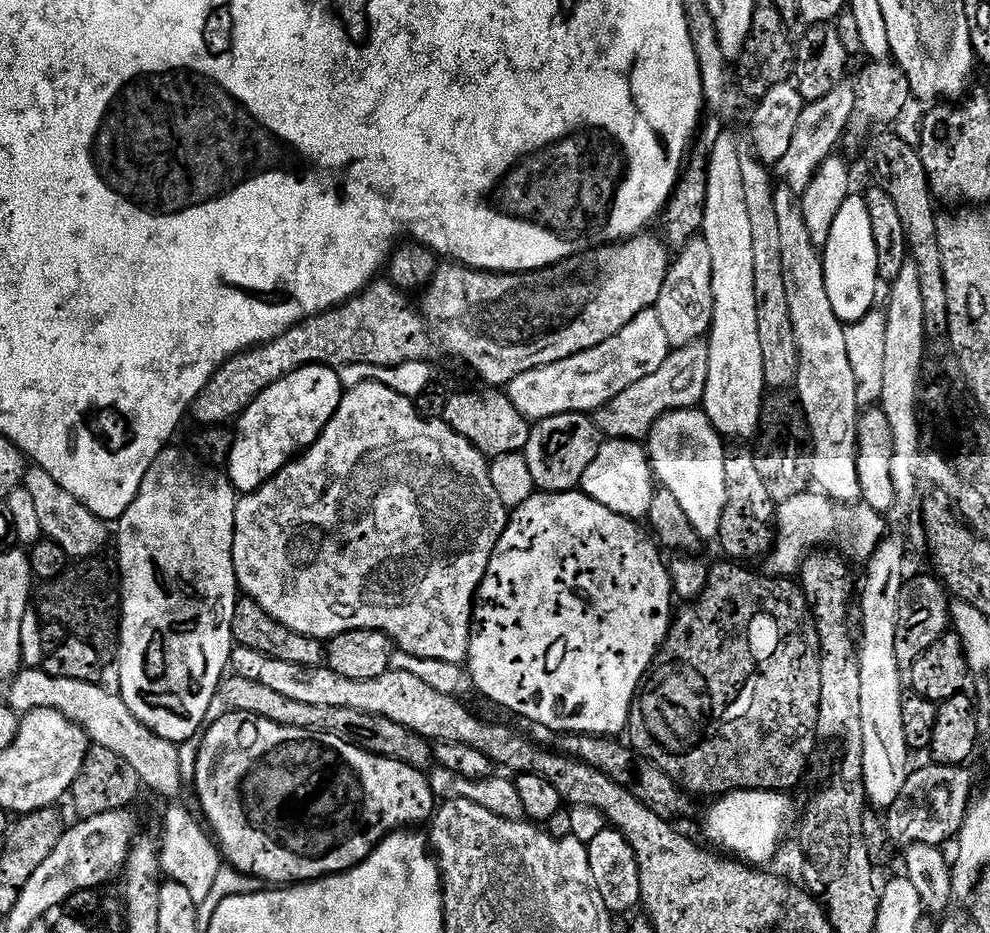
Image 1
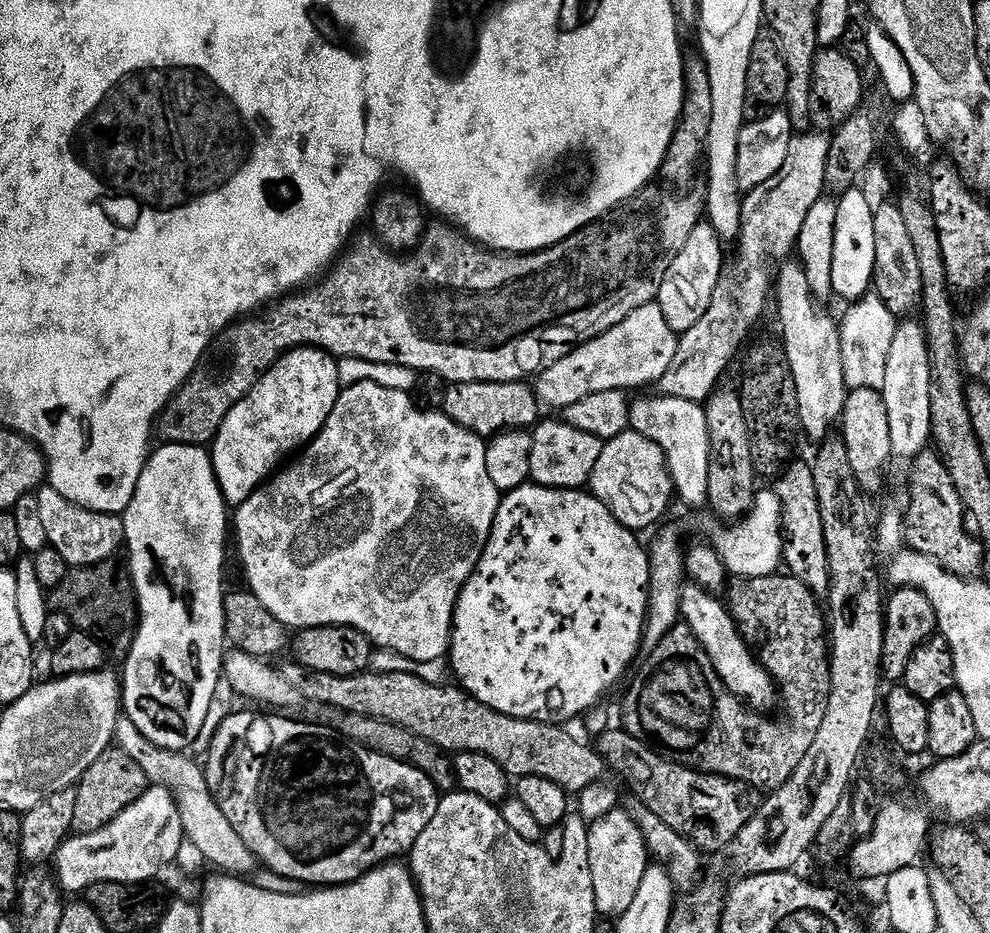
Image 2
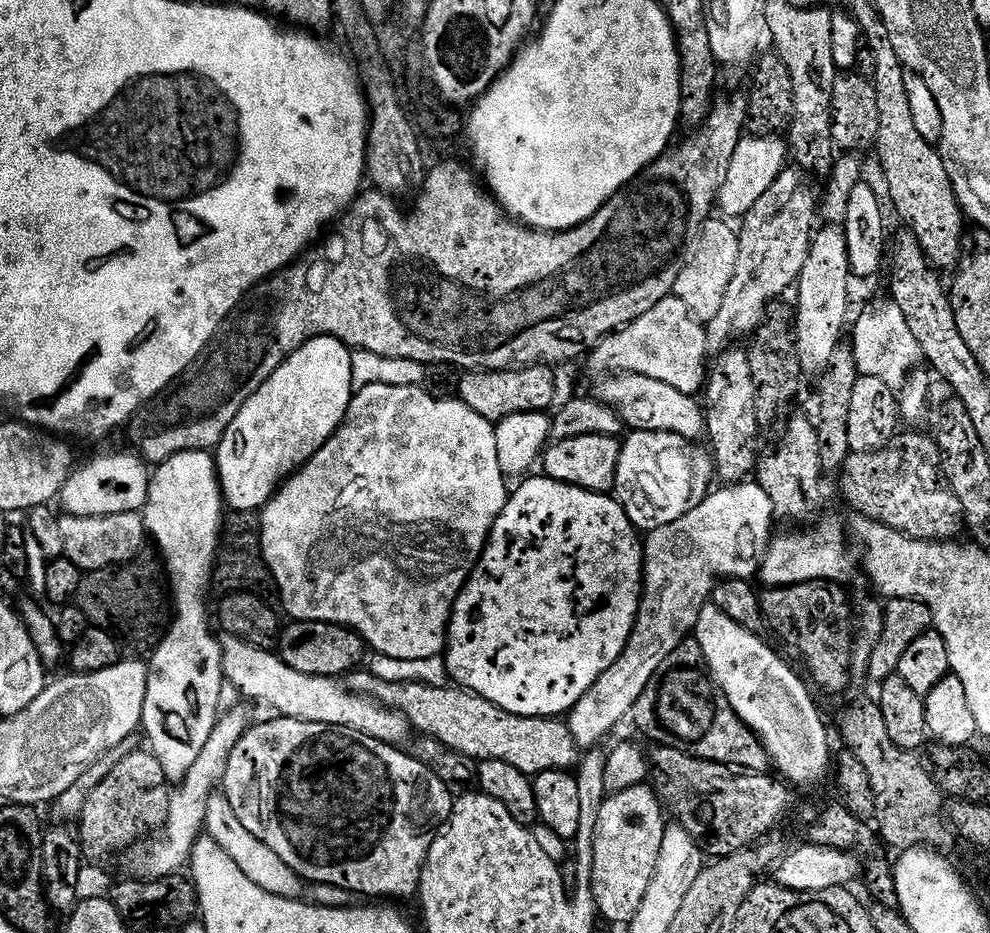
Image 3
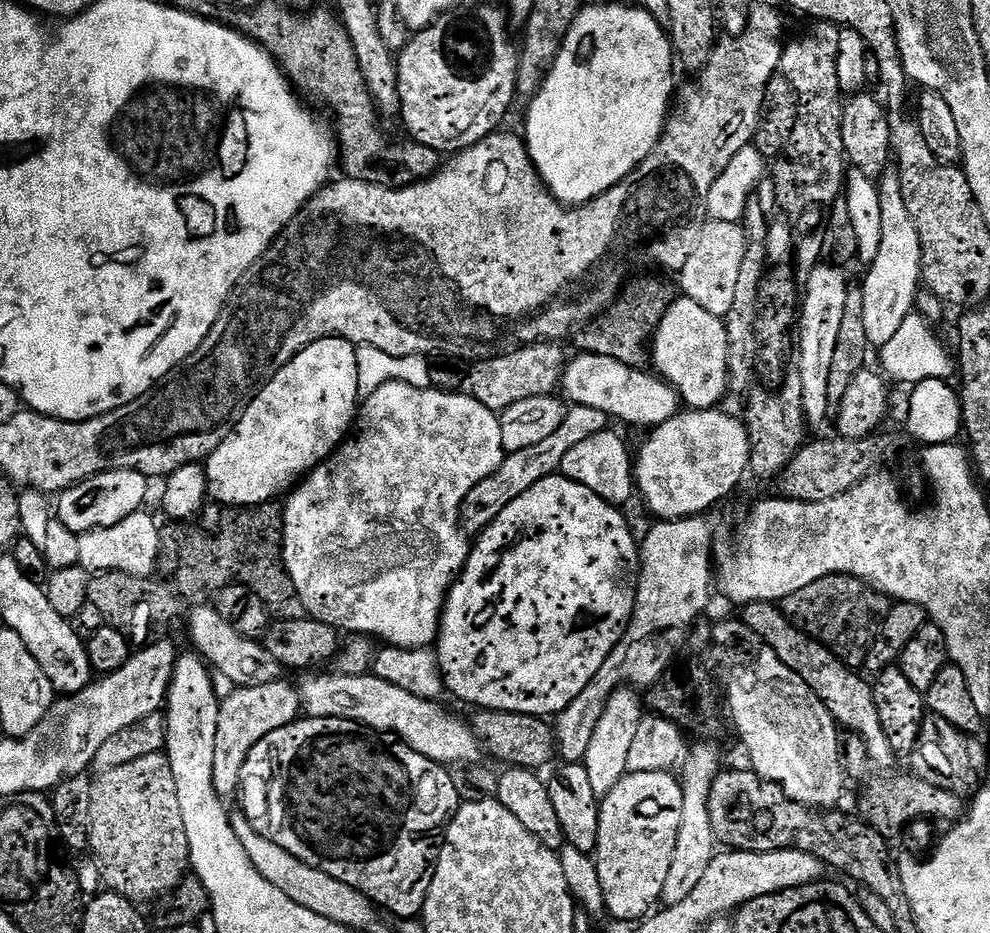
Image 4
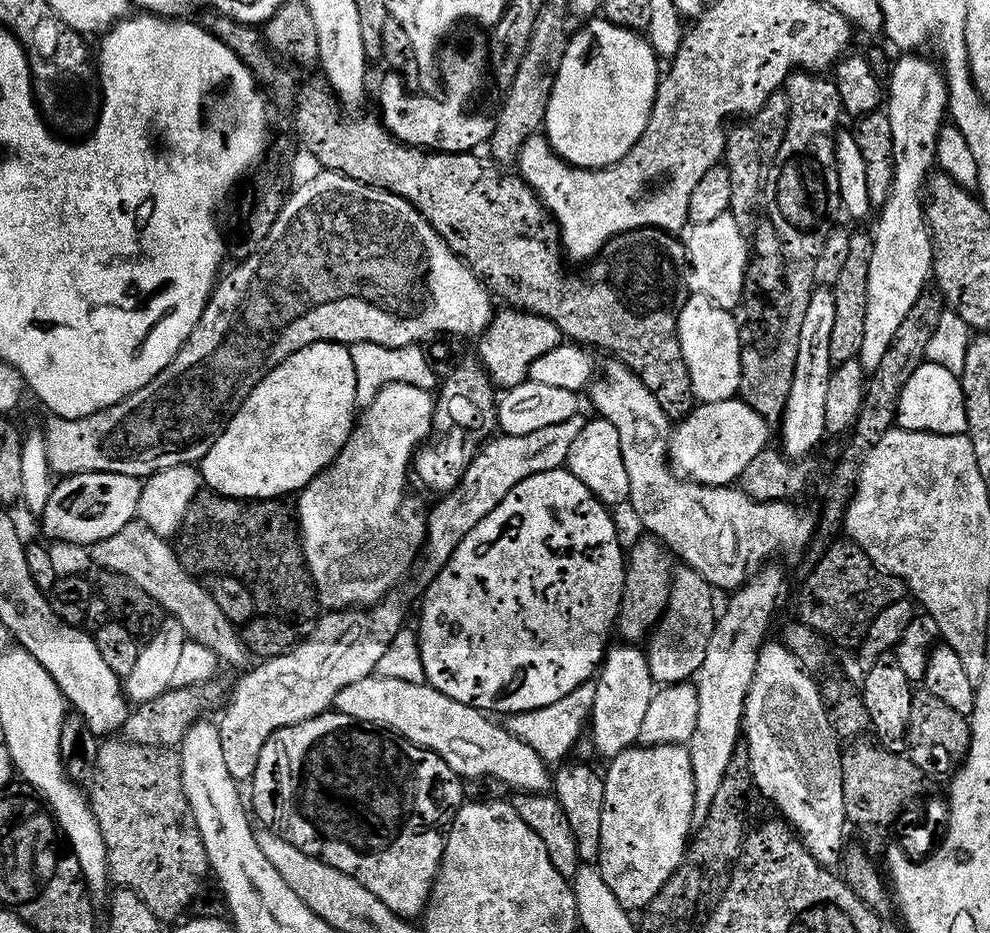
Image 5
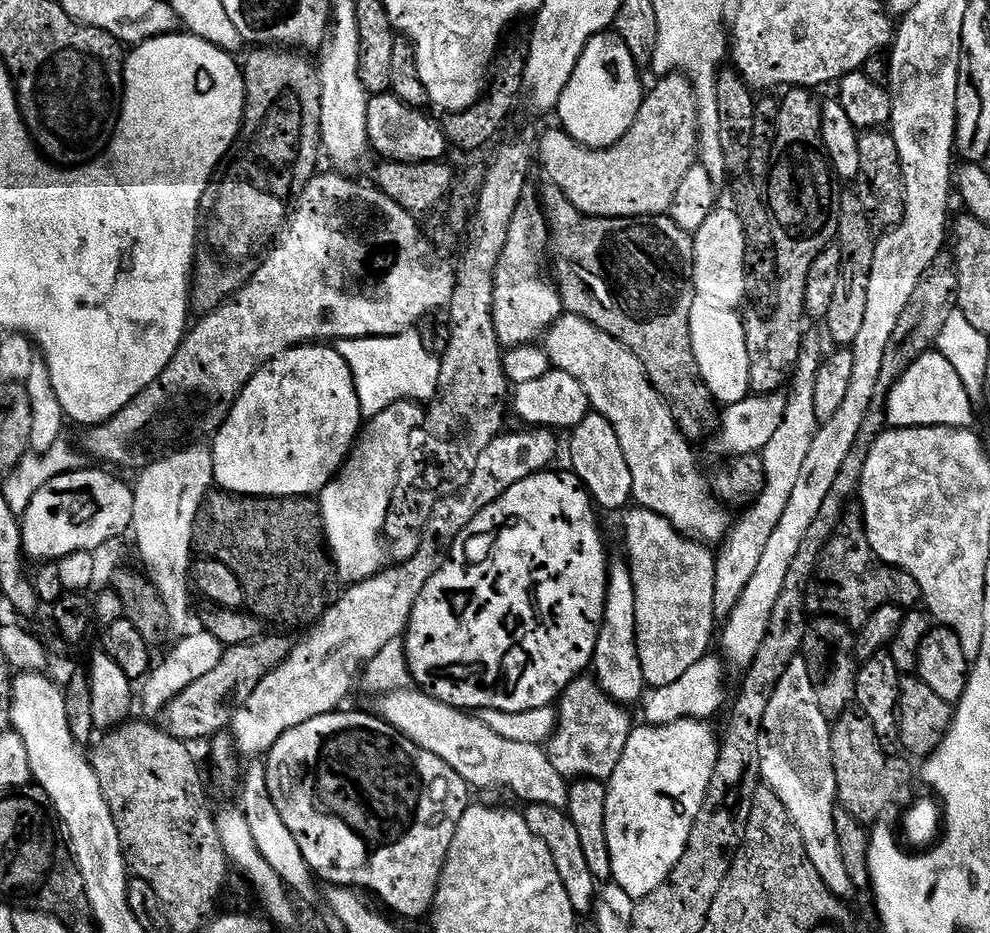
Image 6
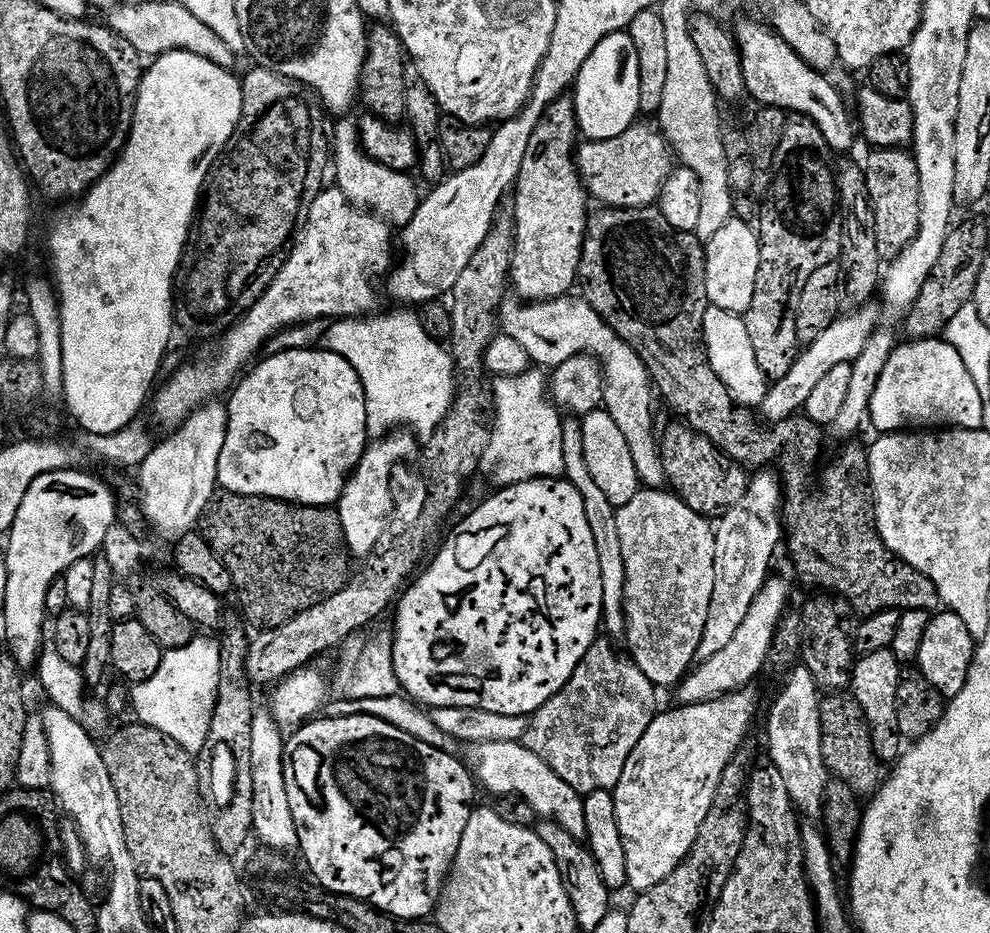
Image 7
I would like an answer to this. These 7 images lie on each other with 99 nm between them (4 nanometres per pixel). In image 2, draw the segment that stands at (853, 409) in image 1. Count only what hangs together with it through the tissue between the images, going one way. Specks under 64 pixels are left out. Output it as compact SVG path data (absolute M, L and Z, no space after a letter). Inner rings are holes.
M788 262L783 268L784 273L778 276L774 288L774 304L780 307L780 328L784 331L782 351L794 374L794 386L798 386L801 429L807 439L809 436L824 442L829 439L828 431L841 423L850 391L842 370L840 329L837 321L832 321L816 305L819 303L810 290L810 278L806 278L804 265Z

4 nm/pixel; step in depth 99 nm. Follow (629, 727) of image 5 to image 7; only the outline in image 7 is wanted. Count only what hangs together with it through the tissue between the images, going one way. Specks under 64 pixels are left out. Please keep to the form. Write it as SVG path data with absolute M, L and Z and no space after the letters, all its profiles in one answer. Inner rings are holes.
M579 419L564 420L562 458L566 458L564 476L572 483L574 490L582 494L582 502L586 506L586 522L590 525L590 534L594 534L594 547L598 550L598 567L602 570L603 631L612 638L623 637L625 635L626 562L622 559L622 533L618 530L616 507L610 502L610 498L606 498L606 493L596 485L594 478L590 475L590 470L586 467L586 454L582 451L582 426Z

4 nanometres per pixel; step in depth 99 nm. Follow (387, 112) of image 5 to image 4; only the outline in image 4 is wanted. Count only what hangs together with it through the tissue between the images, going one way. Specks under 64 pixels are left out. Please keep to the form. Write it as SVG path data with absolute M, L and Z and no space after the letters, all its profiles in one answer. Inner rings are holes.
M476 4L473 8L461 6L451 8L449 12L442 12L427 28L419 29L409 39L406 47L396 56L396 74L398 76L398 98L400 99L399 119L404 120L404 128L409 132L411 139L422 146L430 146L435 152L441 154L455 154L463 152L464 149L482 142L492 132L501 127L504 115L512 108L512 100L517 99L516 94L516 75L518 74L518 62L520 53L517 41L512 41L513 33L510 31L510 21L503 7L495 8L492 4Z

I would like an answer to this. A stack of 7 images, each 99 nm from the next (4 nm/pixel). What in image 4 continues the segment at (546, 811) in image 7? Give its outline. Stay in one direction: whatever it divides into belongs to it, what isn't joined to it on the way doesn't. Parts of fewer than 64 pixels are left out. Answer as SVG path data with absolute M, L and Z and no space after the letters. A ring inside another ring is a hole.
M371 674L335 675L316 676L299 685L302 708L308 716L357 720L365 728L375 728L381 734L395 734L435 764L474 764L481 759L482 745L475 732L465 721L463 724L458 717L451 716L443 708L443 703L418 698L410 694L410 690L392 686L390 682Z

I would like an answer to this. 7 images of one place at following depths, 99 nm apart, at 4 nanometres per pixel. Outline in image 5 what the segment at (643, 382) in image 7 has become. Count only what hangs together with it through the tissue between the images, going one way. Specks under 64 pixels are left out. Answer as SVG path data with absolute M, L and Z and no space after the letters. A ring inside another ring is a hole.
M612 362L612 365L604 372L604 380L597 379L595 383L591 385L590 393L592 392L592 404L597 408L599 415L603 419L610 422L610 426L614 426L614 430L618 430L618 438L622 438L622 458L626 458L626 474L630 474L630 494L628 495L630 501L630 508L636 511L636 516L640 519L640 524L645 528L645 533L651 534L656 540L668 549L671 553L674 553L684 559L683 563L687 567L692 568L698 574L702 574L702 578L706 578L706 582L712 585L713 589L720 590L725 588L728 594L735 593L737 590L744 587L757 572L761 571L769 563L768 560L775 552L799 552L803 553L805 549L812 543L814 539L814 533L818 527L817 521L812 520L804 512L799 512L795 507L797 506L792 502L781 502L778 504L763 504L762 502L754 502L745 494L739 487L729 486L726 488L711 488L705 484L696 484L693 480L687 478L681 478L674 471L670 463L670 433L673 431L673 421L668 421L665 405L658 402L658 398L654 398L654 394L650 394L650 390L646 390L646 386L642 381L635 376L632 371L626 367L626 365L619 362Z

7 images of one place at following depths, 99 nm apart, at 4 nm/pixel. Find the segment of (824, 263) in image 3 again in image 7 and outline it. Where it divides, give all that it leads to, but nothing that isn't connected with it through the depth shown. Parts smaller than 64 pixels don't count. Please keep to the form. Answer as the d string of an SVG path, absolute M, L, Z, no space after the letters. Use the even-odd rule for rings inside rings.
M760 470L749 479L746 495L727 514L719 517L715 525L714 598L710 598L710 614L706 618L706 630L702 630L697 661L714 658L718 650L734 639L738 626L742 626L746 614L750 614L754 598L773 571L772 559L780 544L780 520L782 524L785 504L781 477L775 471Z

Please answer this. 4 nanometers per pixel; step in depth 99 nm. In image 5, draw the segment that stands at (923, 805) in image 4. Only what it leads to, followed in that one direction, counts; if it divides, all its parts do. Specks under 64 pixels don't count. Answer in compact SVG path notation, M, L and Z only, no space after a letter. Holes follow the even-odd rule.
M866 738L853 741L841 755L843 776L843 806L848 824L862 830L884 830L899 821L900 816L928 786L924 771L907 755L868 742Z

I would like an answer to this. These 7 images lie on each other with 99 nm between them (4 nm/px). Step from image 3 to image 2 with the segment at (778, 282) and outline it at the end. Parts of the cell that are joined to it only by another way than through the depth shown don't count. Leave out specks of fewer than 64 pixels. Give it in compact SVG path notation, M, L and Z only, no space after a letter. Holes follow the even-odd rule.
M808 132L805 136L793 135L790 142L790 154L786 154L786 166L782 166L780 173L770 182L766 182L763 188L756 188L753 192L743 197L740 209L740 285L736 288L736 309L729 314L728 320L712 320L711 315L701 318L689 332L683 333L679 339L676 350L676 363L669 368L668 373L658 381L658 392L662 396L674 398L686 398L690 402L700 404L707 401L713 392L717 391L720 379L724 371L732 364L744 335L759 322L764 316L764 307L770 304L770 293L774 288L774 276L767 272L768 260L780 260L784 262L788 256L797 251L798 241L802 234L802 226L806 222L806 216L810 210L825 195L824 187L829 183L826 178L826 162L830 154L832 141L829 133Z

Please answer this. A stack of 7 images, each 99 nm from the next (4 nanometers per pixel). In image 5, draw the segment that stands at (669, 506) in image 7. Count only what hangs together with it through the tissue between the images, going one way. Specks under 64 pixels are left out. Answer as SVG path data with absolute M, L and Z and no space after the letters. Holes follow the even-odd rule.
M684 566L681 569L681 572L679 569L675 573L668 608L655 625L646 644L650 674L660 686L682 684L695 677L702 662L706 662L706 646L710 646L710 638L714 634L718 619L712 585L692 568Z

